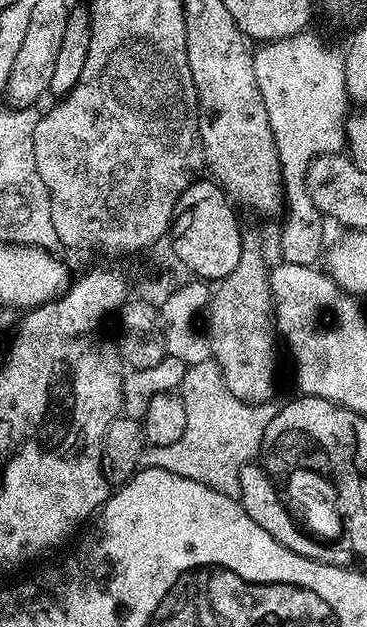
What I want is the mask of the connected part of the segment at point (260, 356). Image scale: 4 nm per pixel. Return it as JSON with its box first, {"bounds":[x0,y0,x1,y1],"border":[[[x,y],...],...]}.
{"bounds":[205,228,280,403],"border":[[[247,228],[242,234],[243,250],[241,259],[237,259],[237,267],[233,267],[233,271],[225,275],[210,294],[205,332],[211,338],[211,356],[219,364],[229,389],[242,401],[267,403],[275,393],[280,344],[271,303],[269,261],[263,258],[262,235]]]}

